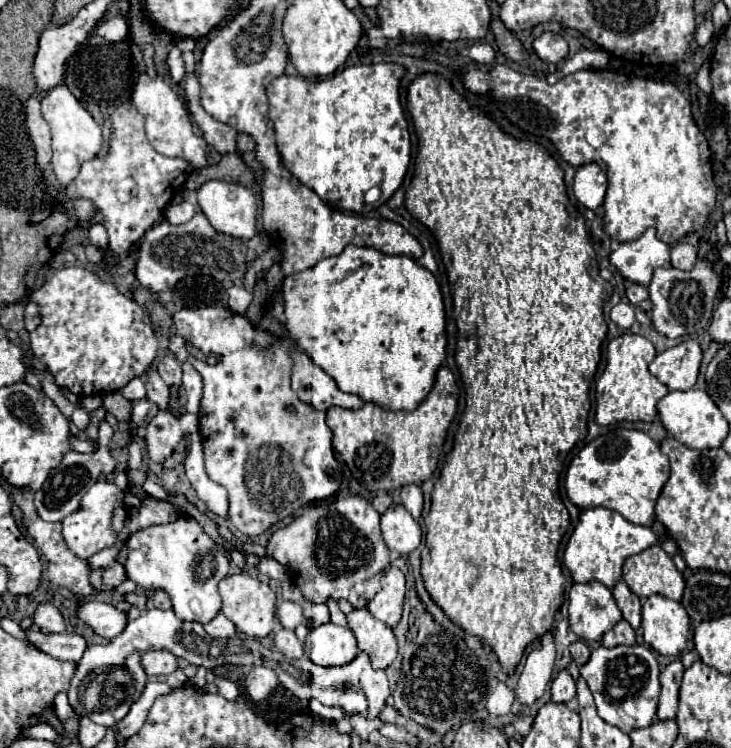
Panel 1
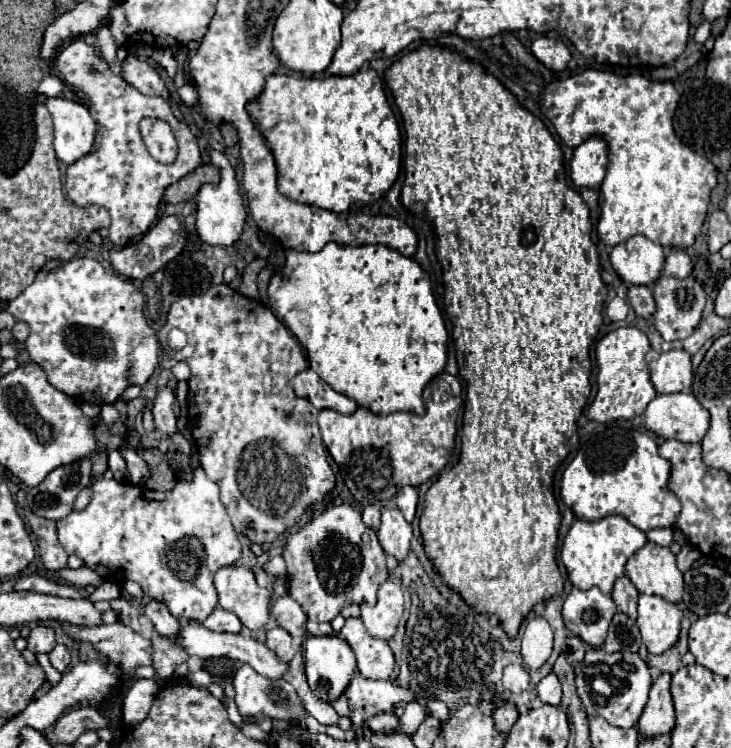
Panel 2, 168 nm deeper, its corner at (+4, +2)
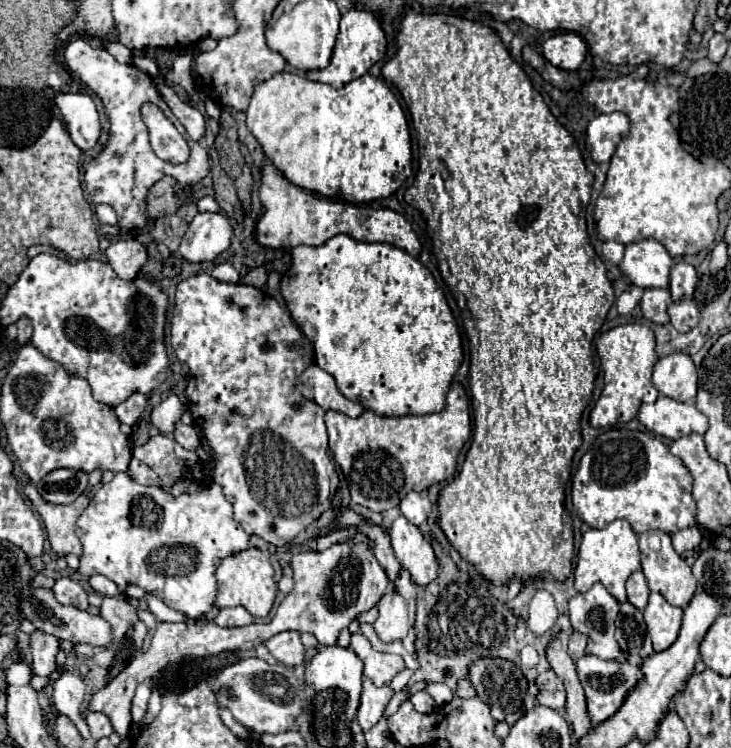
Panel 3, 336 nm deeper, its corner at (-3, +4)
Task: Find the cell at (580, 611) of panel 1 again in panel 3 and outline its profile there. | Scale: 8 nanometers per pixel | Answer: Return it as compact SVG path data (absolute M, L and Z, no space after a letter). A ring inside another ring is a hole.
M602 583L592 585L586 593L578 593L570 599L570 623L574 631L580 631L588 637L588 653L600 659L616 659L622 651L614 639L614 621L618 615L620 603L608 593Z

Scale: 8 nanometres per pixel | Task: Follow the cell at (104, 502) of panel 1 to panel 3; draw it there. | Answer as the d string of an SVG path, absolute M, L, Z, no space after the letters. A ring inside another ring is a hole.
M116 473L116 477L114 477L110 483L102 485L100 489L94 491L92 503L84 509L84 513L82 513L82 515L78 517L78 521L76 521L76 535L78 535L80 543L82 543L82 557L80 557L80 567L78 567L78 573L80 573L82 577L92 577L92 575L100 573L100 575L108 577L110 581L114 581L120 589L124 589L128 583L134 583L134 585L138 585L138 587L142 587L142 589L154 593L154 595L160 597L168 607L172 607L172 609L184 613L184 615L190 617L190 619L206 617L210 611L216 609L214 603L216 603L216 597L218 597L218 585L216 585L214 573L216 573L216 567L220 565L220 561L226 559L226 557L230 557L230 555L236 555L236 553L240 553L240 551L246 551L246 549L250 547L250 537L248 537L248 533L244 533L242 527L234 521L234 517L232 517L232 507L230 507L230 503L226 501L226 497L222 495L222 487L220 487L218 483L208 483L208 485L204 485L204 487L202 487L200 491L196 491L196 493L182 493L182 495L174 497L174 495L162 491L160 487L144 487L144 485L132 481L132 479L128 477L128 473Z

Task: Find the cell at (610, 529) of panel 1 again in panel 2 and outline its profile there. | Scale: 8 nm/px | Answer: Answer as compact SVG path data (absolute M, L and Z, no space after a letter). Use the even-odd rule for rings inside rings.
M611 515L601 521L581 521L579 519L569 529L569 533L563 541L561 559L567 567L567 573L569 573L573 587L577 587L577 589L599 587L603 593L609 595L613 591L615 579L619 579L625 573L627 559L637 549L641 549L645 543L647 543L647 535L641 529L633 527L621 515Z

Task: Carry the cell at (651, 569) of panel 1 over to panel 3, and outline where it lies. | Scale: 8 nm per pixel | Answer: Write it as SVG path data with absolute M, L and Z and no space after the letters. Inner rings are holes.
M648 531L640 535L640 565L642 573L648 581L650 591L660 593L670 605L676 607L688 607L690 599L696 593L696 579L692 575L692 569L686 565L686 561L674 551L672 539L664 531Z

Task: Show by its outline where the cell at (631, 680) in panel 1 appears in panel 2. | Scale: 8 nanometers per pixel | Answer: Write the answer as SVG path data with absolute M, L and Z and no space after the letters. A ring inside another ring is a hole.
M589 649L585 659L575 665L575 685L587 715L599 715L615 727L635 727L649 697L651 675L637 653L605 655L603 649Z

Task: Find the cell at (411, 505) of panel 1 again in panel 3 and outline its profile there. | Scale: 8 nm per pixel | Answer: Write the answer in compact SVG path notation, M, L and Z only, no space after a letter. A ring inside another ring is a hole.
M412 491L412 493L408 493L408 495L400 501L400 509L402 509L402 515L404 515L410 523L422 525L422 523L428 519L432 507L430 507L430 499L428 499L426 491L422 491L422 493Z

